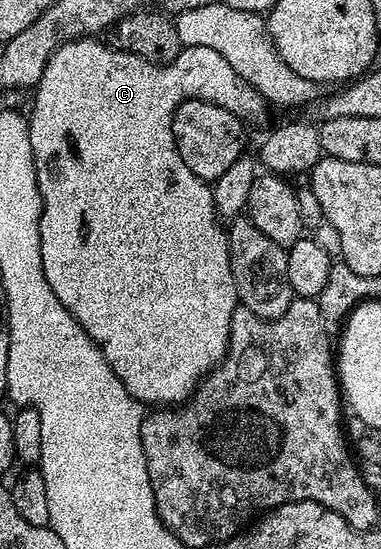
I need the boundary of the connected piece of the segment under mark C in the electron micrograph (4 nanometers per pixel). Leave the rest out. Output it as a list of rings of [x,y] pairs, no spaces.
[[[96,38],[70,40],[60,45],[56,53],[46,62],[46,70],[34,89],[36,97],[32,100],[32,112],[28,116],[30,130],[30,150],[34,154],[34,166],[40,191],[40,253],[42,270],[50,290],[58,294],[58,302],[70,310],[70,314],[90,334],[92,341],[102,350],[106,362],[118,374],[122,386],[130,390],[135,400],[144,406],[179,406],[196,391],[196,385],[223,360],[230,338],[230,318],[236,305],[234,274],[230,270],[230,250],[225,225],[218,219],[213,189],[202,178],[198,178],[182,162],[178,146],[174,142],[174,114],[184,100],[205,100],[230,110],[230,114],[240,117],[245,125],[260,124],[270,111],[262,94],[250,86],[230,67],[230,62],[210,50],[210,46],[181,47],[178,58],[172,64],[151,64],[138,54],[122,52],[111,43],[99,44]]]

